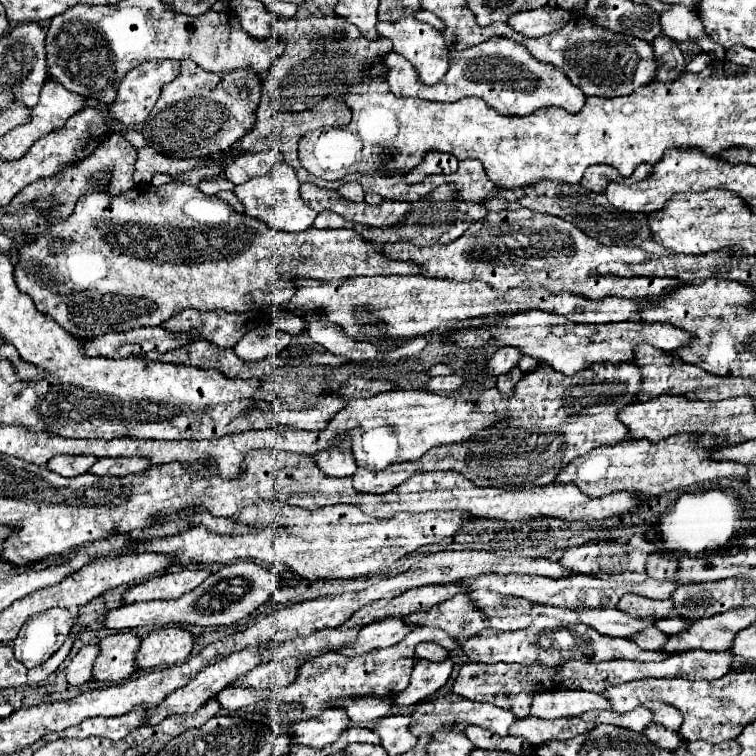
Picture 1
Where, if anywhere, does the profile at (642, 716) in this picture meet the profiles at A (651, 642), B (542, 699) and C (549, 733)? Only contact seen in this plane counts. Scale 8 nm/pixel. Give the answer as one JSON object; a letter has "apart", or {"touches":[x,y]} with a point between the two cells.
{"A":"apart","B":{"touches":[595,709]},"C":{"touches":[587,721]}}

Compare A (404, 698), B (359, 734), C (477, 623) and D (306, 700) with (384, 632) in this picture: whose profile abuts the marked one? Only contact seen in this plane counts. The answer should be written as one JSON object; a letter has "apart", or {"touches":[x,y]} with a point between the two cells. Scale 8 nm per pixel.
{"A":"apart","B":"apart","C":{"touches":[410,623]},"D":{"touches":[375,648]}}

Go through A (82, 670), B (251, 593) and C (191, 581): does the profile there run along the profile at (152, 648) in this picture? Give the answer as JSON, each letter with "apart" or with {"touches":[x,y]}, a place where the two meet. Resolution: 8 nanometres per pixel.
{"A":"apart","B":{"touches":[167,625]},"C":"apart"}

